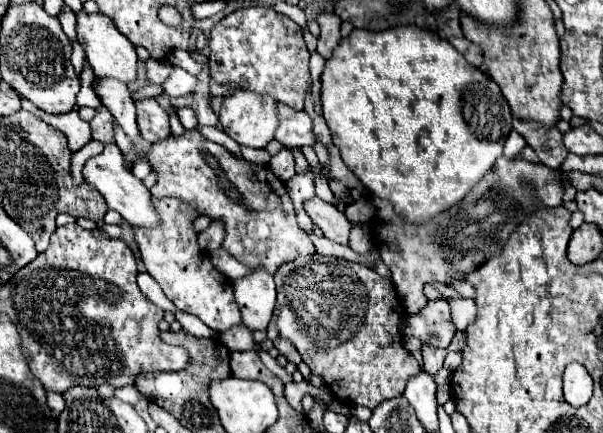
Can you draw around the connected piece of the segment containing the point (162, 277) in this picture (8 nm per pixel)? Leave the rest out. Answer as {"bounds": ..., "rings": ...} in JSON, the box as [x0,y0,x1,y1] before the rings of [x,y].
{"bounds":[133,198,241,332],"rings":[[[151,198],[157,214],[159,226],[155,228],[135,228],[133,236],[139,244],[141,260],[147,272],[159,282],[165,296],[183,312],[197,316],[205,326],[215,332],[225,332],[241,322],[241,314],[233,296],[229,278],[223,276],[213,264],[209,254],[199,248],[197,232],[193,230],[193,220],[199,212],[179,200],[179,198]]]}

